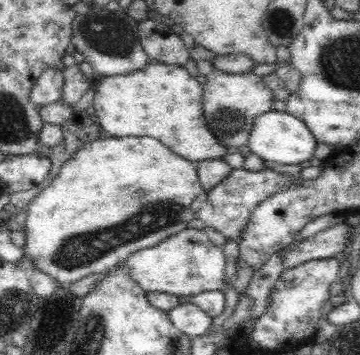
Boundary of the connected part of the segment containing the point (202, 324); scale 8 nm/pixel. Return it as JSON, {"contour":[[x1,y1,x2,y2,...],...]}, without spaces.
{"contour":[[188,301,179,302,167,314,173,326,189,336,206,335,206,331,212,326,213,318]]}

